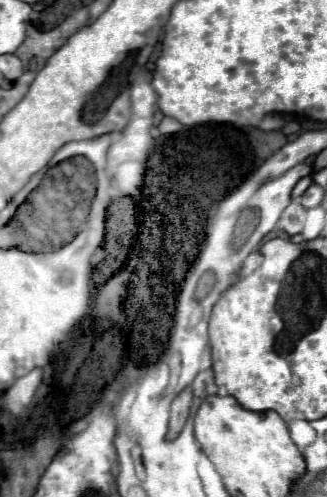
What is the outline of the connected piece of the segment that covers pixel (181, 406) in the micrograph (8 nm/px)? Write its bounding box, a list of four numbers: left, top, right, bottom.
[167,389,191,441]

